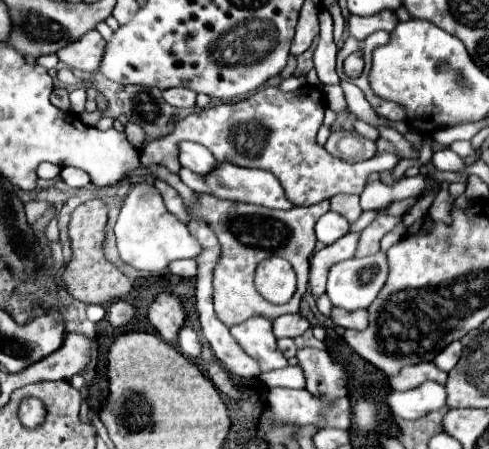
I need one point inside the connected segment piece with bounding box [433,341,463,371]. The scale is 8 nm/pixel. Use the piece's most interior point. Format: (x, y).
(450, 355)

